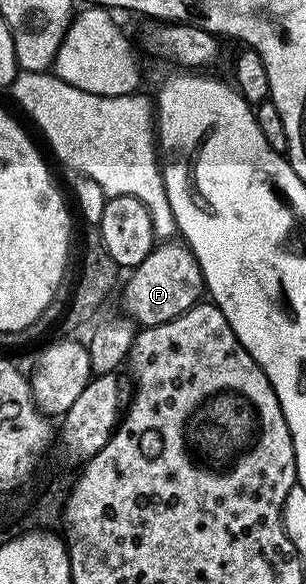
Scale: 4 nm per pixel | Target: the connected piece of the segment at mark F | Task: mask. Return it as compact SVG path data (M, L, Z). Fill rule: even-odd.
M161 241L154 246L151 254L128 272L129 280L125 283L125 292L121 295L124 314L141 327L158 327L160 323L171 321L195 304L202 302L205 291L205 278L199 269L199 261L193 252L181 241Z

